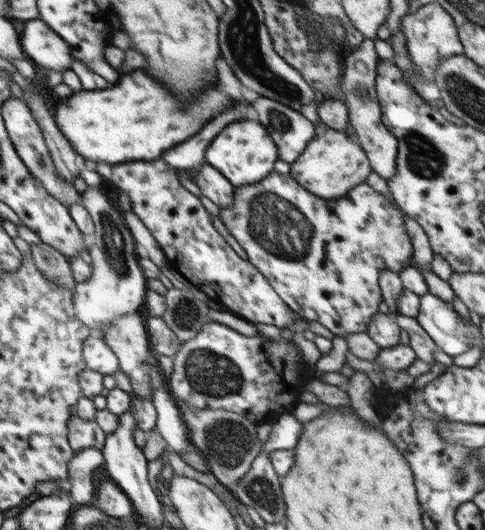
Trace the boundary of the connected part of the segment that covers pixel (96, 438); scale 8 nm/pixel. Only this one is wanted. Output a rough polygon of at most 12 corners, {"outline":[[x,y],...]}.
{"outline":[[68,418],[69,444],[76,453],[103,450],[107,434],[95,419]]}

